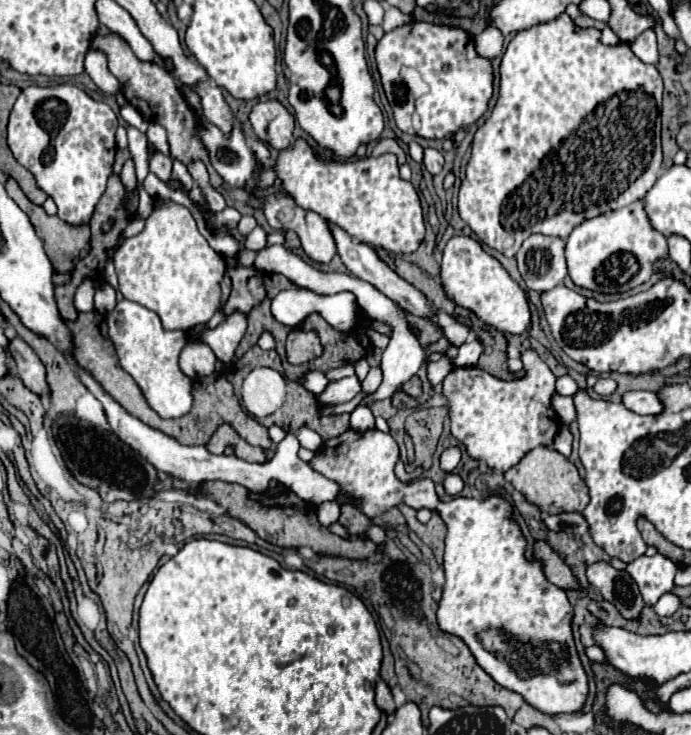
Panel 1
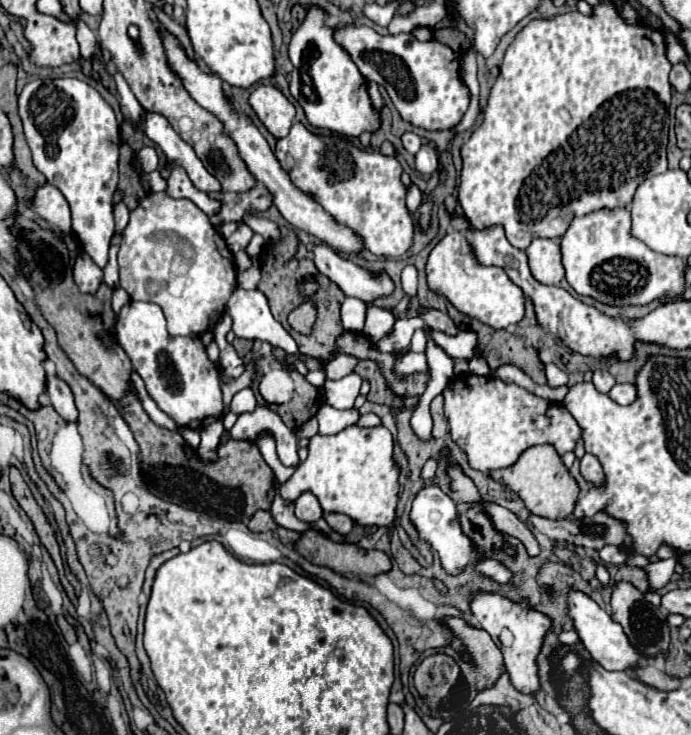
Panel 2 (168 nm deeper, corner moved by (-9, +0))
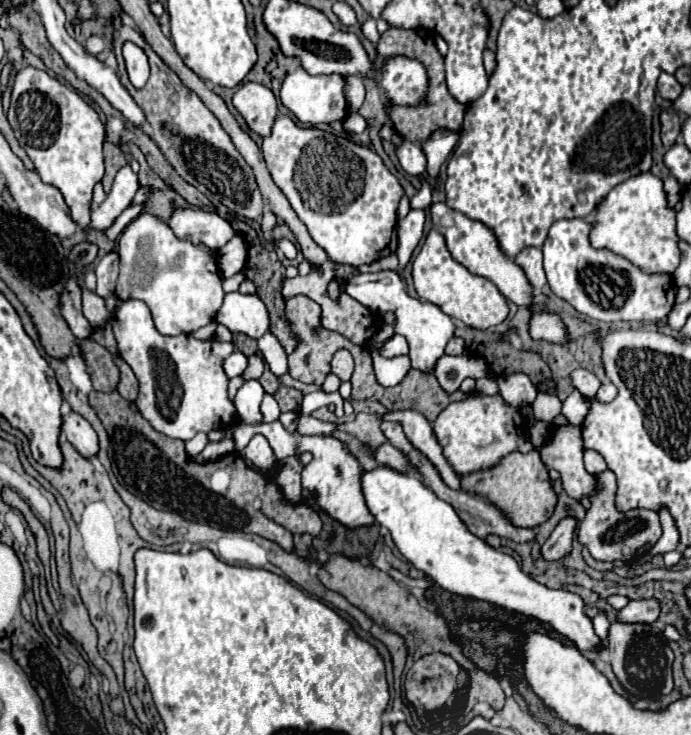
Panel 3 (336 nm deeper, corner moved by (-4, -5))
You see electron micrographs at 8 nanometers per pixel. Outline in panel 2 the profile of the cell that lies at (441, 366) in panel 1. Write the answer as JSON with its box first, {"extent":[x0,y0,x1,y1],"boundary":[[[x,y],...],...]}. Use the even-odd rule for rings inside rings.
{"extent":[393,352,427,378],"boundary":[[[405,352],[401,356],[395,356],[395,366],[393,366],[397,378],[405,378],[409,374],[415,372],[425,372],[427,370],[427,362],[423,354],[417,352]]]}

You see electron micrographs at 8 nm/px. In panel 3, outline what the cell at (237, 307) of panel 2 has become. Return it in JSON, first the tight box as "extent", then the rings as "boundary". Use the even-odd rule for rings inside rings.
{"extent":[216,293,270,339],"boundary":[[[228,293],[224,297],[224,305],[216,315],[220,325],[226,325],[234,335],[244,333],[252,339],[260,339],[266,331],[270,331],[270,317],[264,301],[258,295],[242,295]]]}

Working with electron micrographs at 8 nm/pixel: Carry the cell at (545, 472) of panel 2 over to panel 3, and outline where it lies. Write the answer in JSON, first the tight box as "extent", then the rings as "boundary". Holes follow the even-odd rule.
{"extent":[462,451,558,527],"boundary":[[[538,451],[510,453],[492,469],[468,473],[462,477],[462,489],[488,497],[518,527],[542,525],[544,521],[548,521],[548,515],[554,511],[558,503],[558,495],[552,489],[552,483],[548,477],[548,469],[540,459]]]}

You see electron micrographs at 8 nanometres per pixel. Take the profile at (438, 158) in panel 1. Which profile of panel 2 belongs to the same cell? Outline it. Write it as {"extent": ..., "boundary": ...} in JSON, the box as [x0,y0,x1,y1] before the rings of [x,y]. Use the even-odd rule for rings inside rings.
{"extent":[415,144,439,174],"boundary":[[[423,144],[421,150],[415,154],[415,168],[421,172],[421,174],[433,174],[439,166],[439,160],[437,160],[437,154],[433,150],[431,144]]]}

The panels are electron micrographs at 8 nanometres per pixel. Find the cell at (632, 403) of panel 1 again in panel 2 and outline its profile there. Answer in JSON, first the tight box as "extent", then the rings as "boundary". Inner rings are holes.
{"extent":[609,384,635,406],"boundary":[[[615,384],[609,390],[609,398],[615,400],[617,404],[621,404],[621,406],[631,404],[635,400],[635,386],[633,384]]]}

